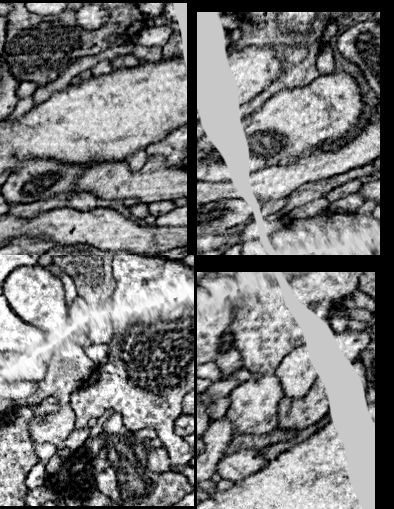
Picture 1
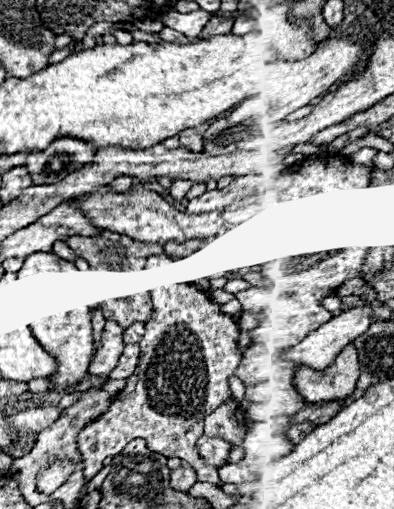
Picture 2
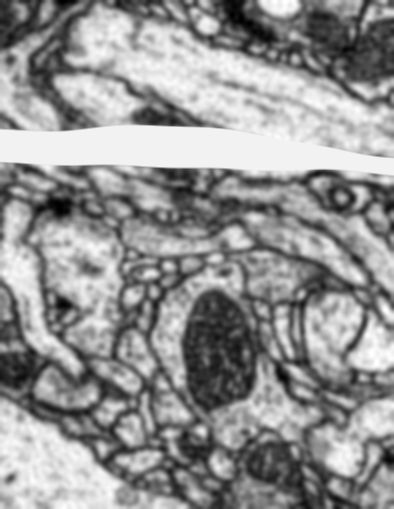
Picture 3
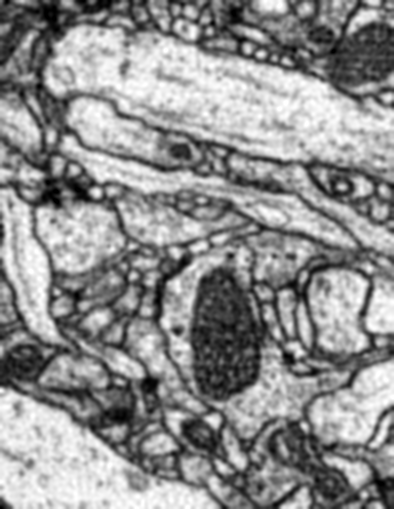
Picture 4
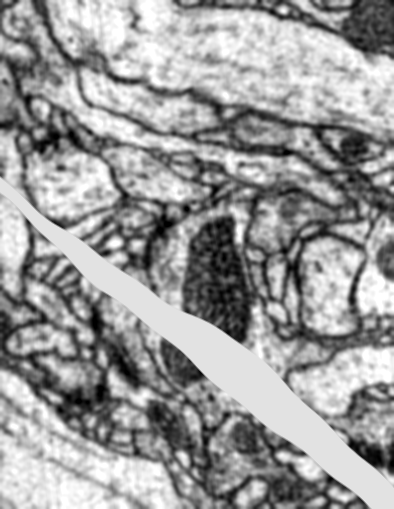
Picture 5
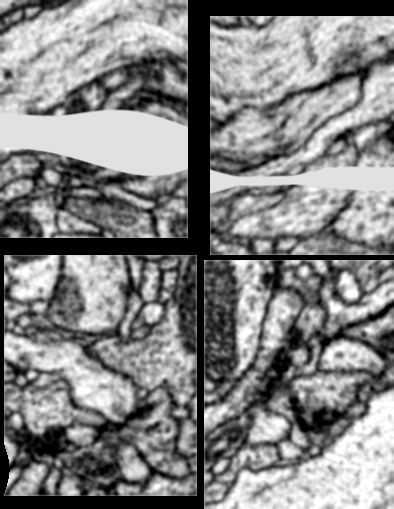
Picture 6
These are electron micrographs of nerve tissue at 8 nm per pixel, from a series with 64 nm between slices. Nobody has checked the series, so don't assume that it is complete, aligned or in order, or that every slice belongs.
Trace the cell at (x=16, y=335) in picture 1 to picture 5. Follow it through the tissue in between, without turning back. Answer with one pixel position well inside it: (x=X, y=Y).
(x=389, y=270)

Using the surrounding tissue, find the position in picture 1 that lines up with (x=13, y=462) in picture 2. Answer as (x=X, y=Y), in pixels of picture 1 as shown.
(x=9, y=403)

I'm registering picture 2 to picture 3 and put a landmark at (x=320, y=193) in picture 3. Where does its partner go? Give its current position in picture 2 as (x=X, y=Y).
(x=69, y=165)

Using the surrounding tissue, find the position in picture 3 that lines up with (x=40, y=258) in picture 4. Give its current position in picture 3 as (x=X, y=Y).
(x=39, y=262)

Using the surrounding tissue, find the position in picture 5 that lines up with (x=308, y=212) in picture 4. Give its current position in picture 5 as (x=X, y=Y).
(x=313, y=172)

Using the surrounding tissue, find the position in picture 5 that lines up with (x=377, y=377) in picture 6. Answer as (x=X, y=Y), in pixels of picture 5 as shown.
(x=16, y=357)

